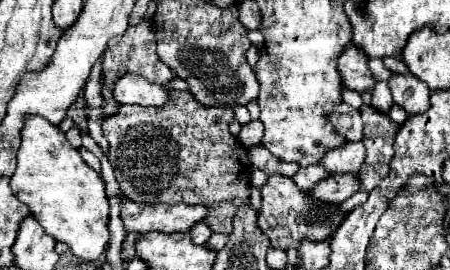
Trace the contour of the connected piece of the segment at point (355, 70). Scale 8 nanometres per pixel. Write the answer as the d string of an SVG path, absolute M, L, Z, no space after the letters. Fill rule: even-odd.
M349 45L339 59L339 71L341 71L345 87L361 95L373 93L373 87L377 83L367 67L367 61L369 57L365 55L365 51L357 49L355 45Z

